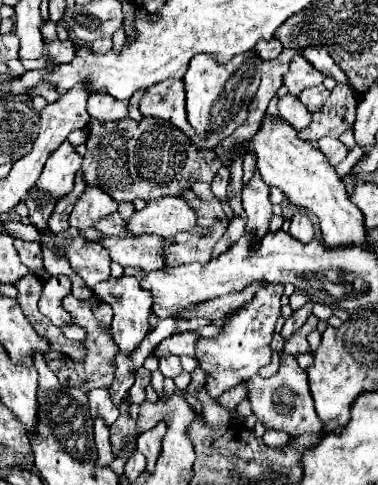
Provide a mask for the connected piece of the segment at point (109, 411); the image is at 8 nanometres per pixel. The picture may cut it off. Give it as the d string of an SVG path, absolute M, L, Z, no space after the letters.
M94 389L92 393L88 393L88 399L90 399L90 411L92 411L92 417L104 417L104 421L108 425L112 425L118 415L120 415L120 409L114 407L114 403L110 401L108 397L108 391L104 389Z

